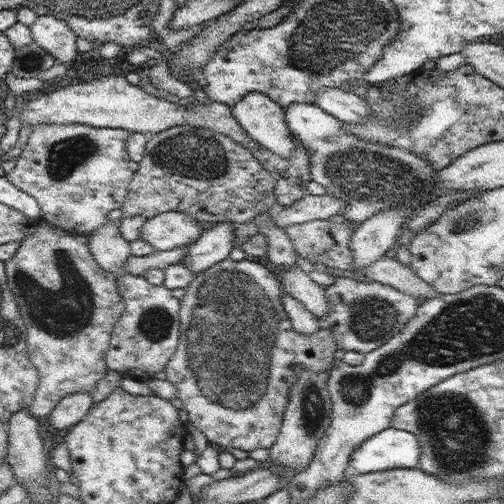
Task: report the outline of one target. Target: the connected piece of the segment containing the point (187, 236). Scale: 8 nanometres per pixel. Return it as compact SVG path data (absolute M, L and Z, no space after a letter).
M168 211L147 219L141 238L154 250L168 251L195 244L203 232L200 221L188 216L186 211Z

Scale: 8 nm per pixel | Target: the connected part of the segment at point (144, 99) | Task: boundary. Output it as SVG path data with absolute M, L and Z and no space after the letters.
M114 72L107 76L93 79L91 81L80 81L77 84L70 84L64 87L53 87L44 91L44 96L36 100L29 101L22 109L20 117L21 123L38 124L88 124L96 128L122 128L131 133L159 134L162 130L167 130L172 126L200 126L210 128L215 132L220 132L225 136L230 136L239 144L242 144L252 155L262 164L265 170L270 173L286 176L287 179L298 182L310 182L310 164L308 153L303 145L296 141L295 152L289 160L280 159L280 156L269 152L261 145L258 145L242 128L238 125L232 112L232 108L226 104L212 101L212 104L200 105L195 102L189 108L185 108L172 102L161 100L151 96L140 86L132 85L125 77L125 74Z

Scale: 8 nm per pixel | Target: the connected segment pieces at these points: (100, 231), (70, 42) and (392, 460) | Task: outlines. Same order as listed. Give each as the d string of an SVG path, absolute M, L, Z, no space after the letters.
M110 220L96 228L89 236L89 248L94 260L106 272L116 277L124 274L124 264L130 258L131 248L120 235L120 220Z
M39 16L29 26L33 42L42 46L58 63L70 64L74 61L77 50L76 32L68 26L66 20L54 16Z
M388 427L366 439L350 455L349 472L366 474L418 466L420 444L412 432Z

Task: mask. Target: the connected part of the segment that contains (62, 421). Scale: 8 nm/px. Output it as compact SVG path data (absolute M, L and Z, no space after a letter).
M76 392L63 396L62 400L49 414L50 427L53 431L69 429L74 426L94 404L94 398L90 392Z

